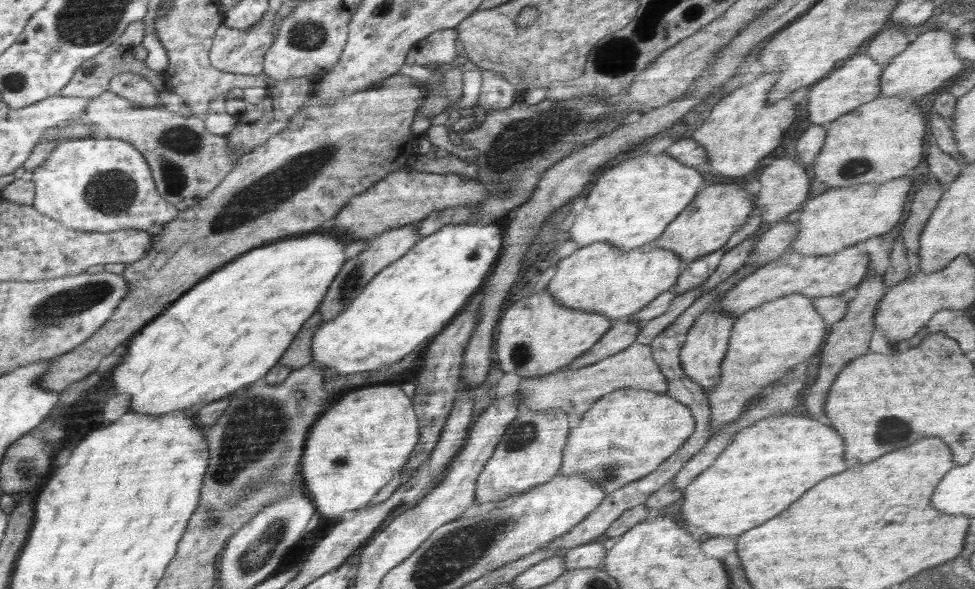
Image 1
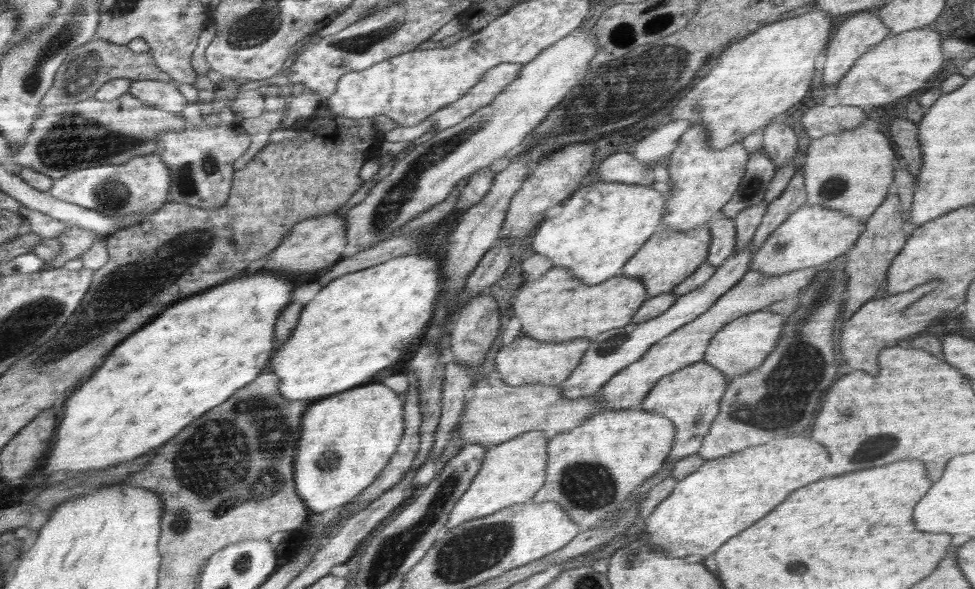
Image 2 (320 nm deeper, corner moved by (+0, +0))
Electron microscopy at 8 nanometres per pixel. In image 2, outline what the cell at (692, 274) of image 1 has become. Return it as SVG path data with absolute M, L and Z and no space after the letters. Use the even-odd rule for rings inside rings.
M720 218L711 224L711 243L707 261L718 268L732 253L736 246L736 227L732 219Z

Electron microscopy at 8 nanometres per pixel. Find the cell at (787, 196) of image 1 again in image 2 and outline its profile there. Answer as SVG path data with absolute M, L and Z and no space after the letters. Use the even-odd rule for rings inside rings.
M782 121L767 124L762 129L762 150L773 160L776 168L793 161L798 151L798 140L792 127Z

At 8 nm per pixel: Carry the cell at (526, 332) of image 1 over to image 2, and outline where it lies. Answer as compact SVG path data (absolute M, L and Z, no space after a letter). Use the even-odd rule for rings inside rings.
M520 332L512 343L500 348L496 354L495 368L508 386L526 384L556 386L567 380L583 358L590 343L591 340L588 338L575 338L568 342L540 342Z

